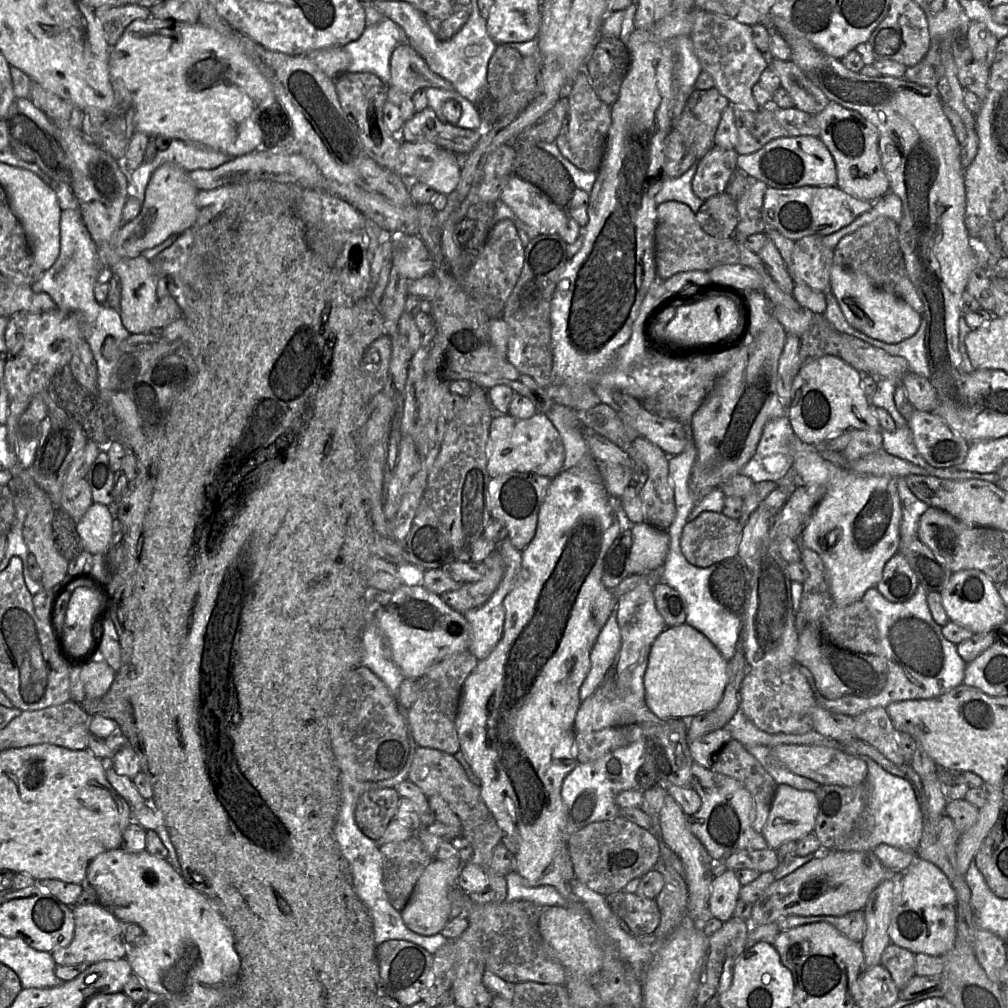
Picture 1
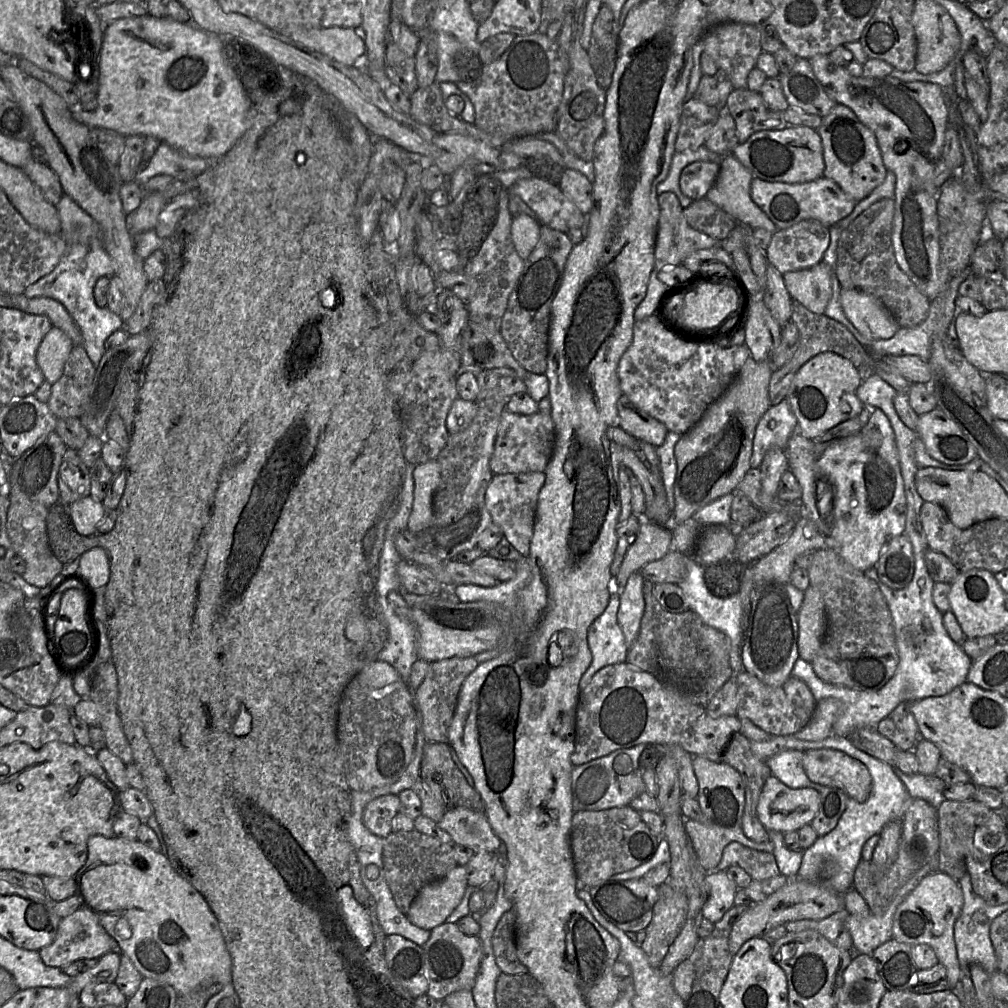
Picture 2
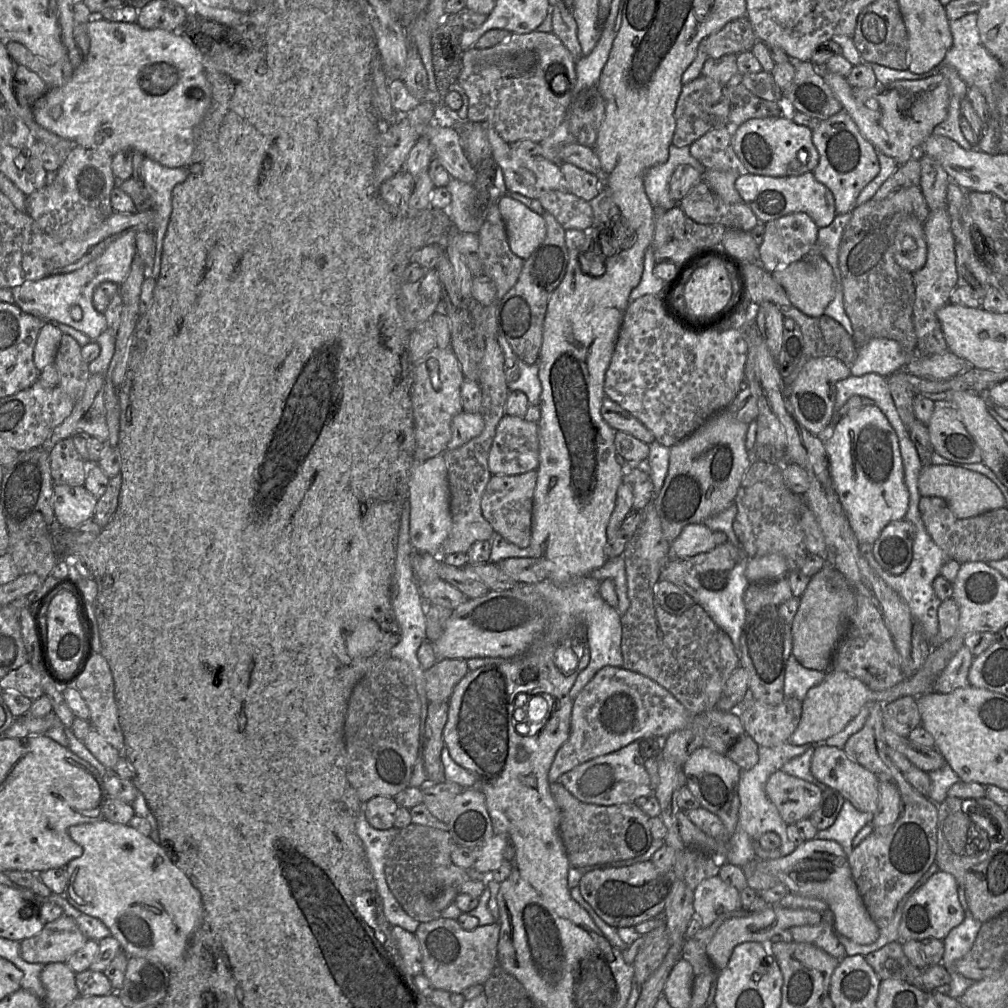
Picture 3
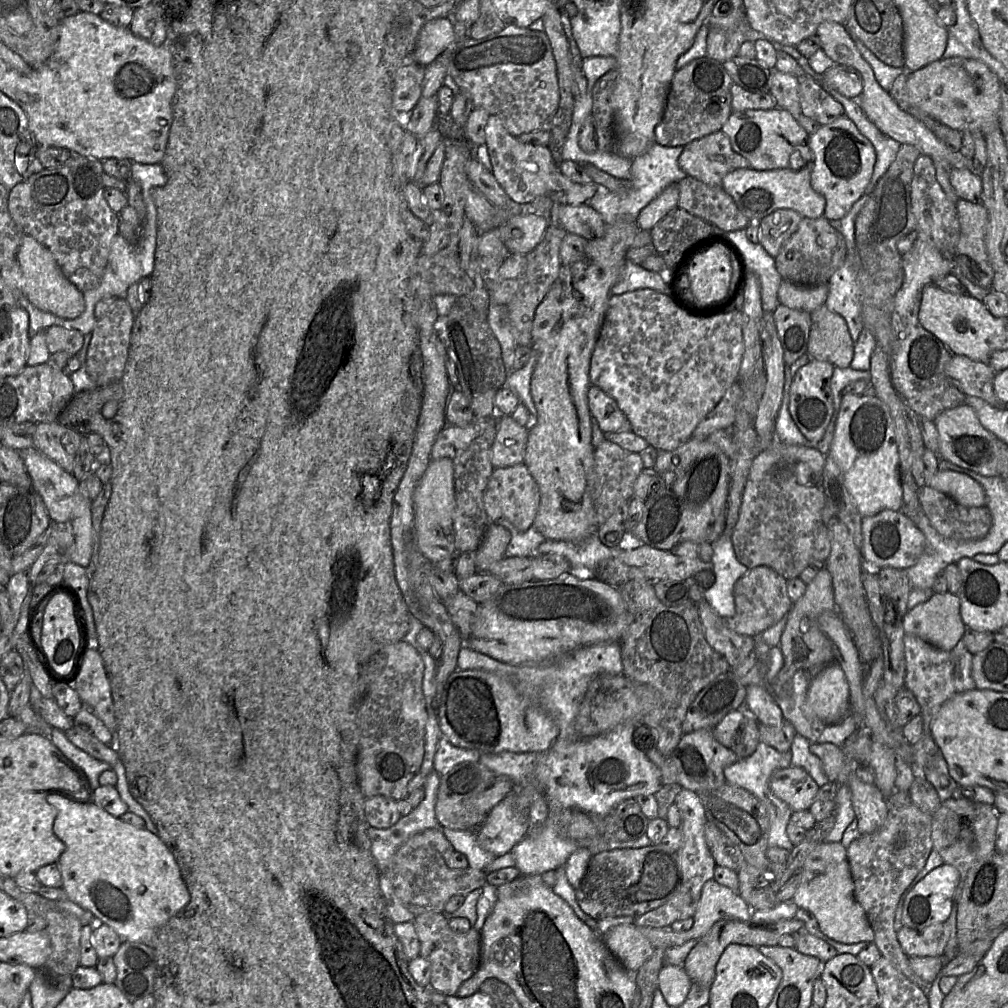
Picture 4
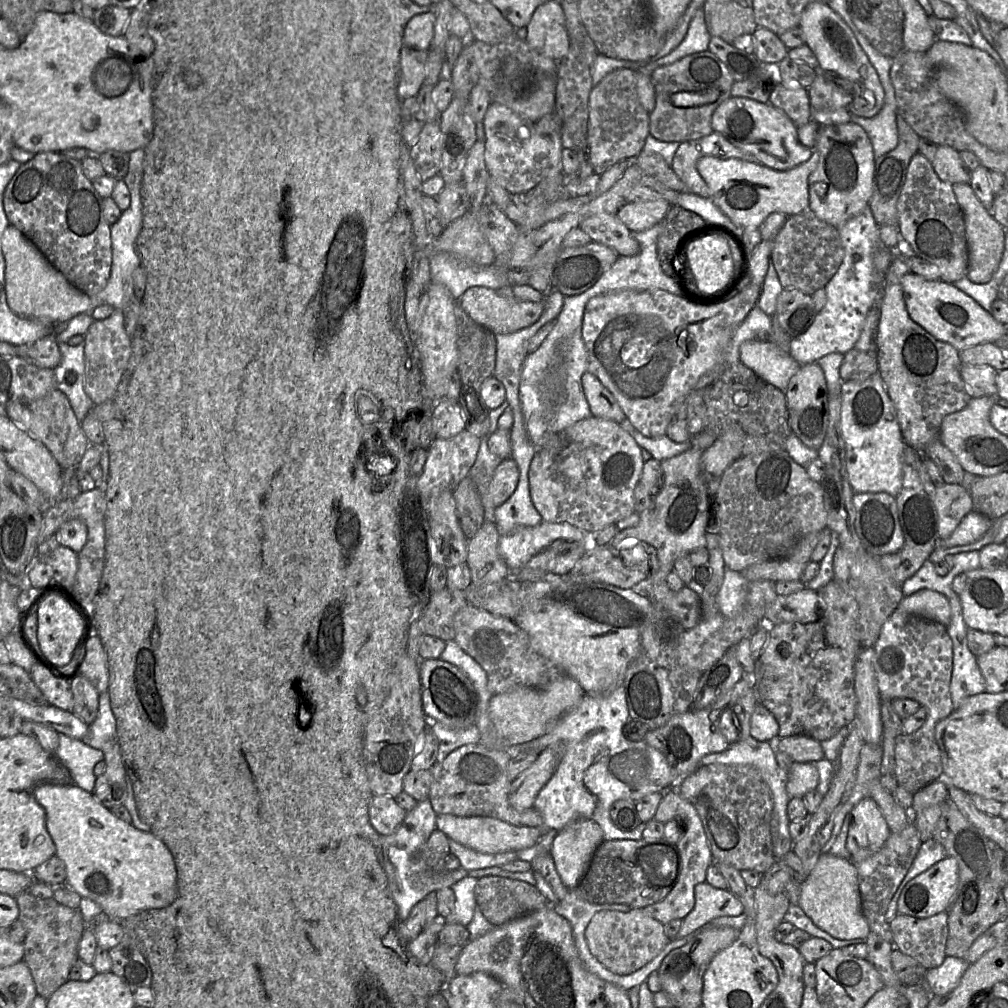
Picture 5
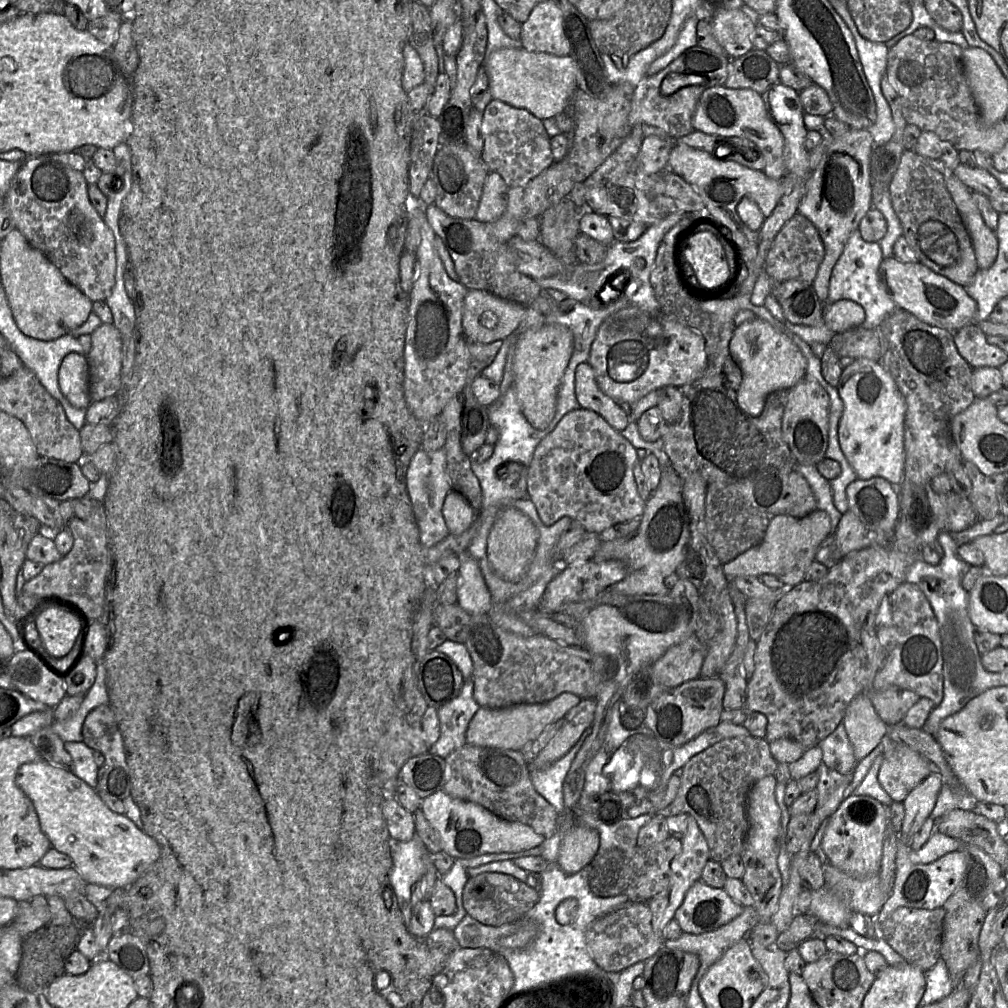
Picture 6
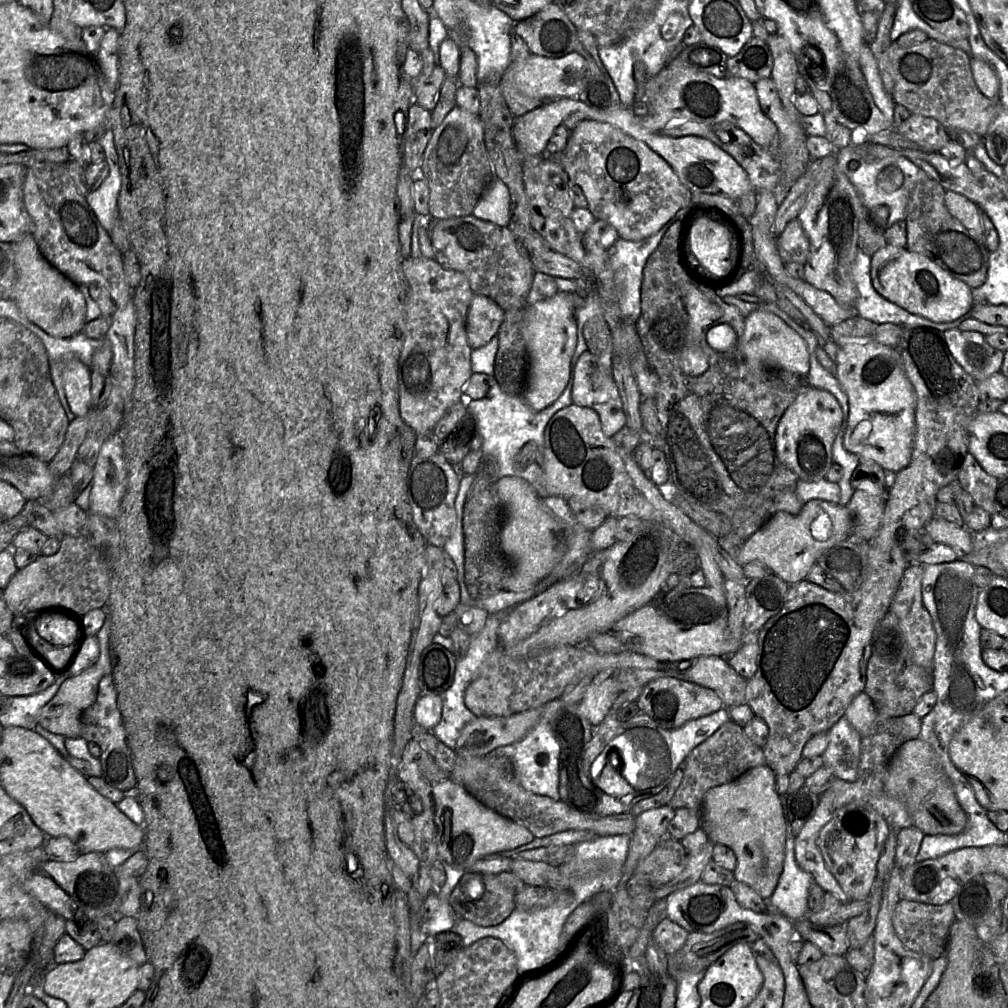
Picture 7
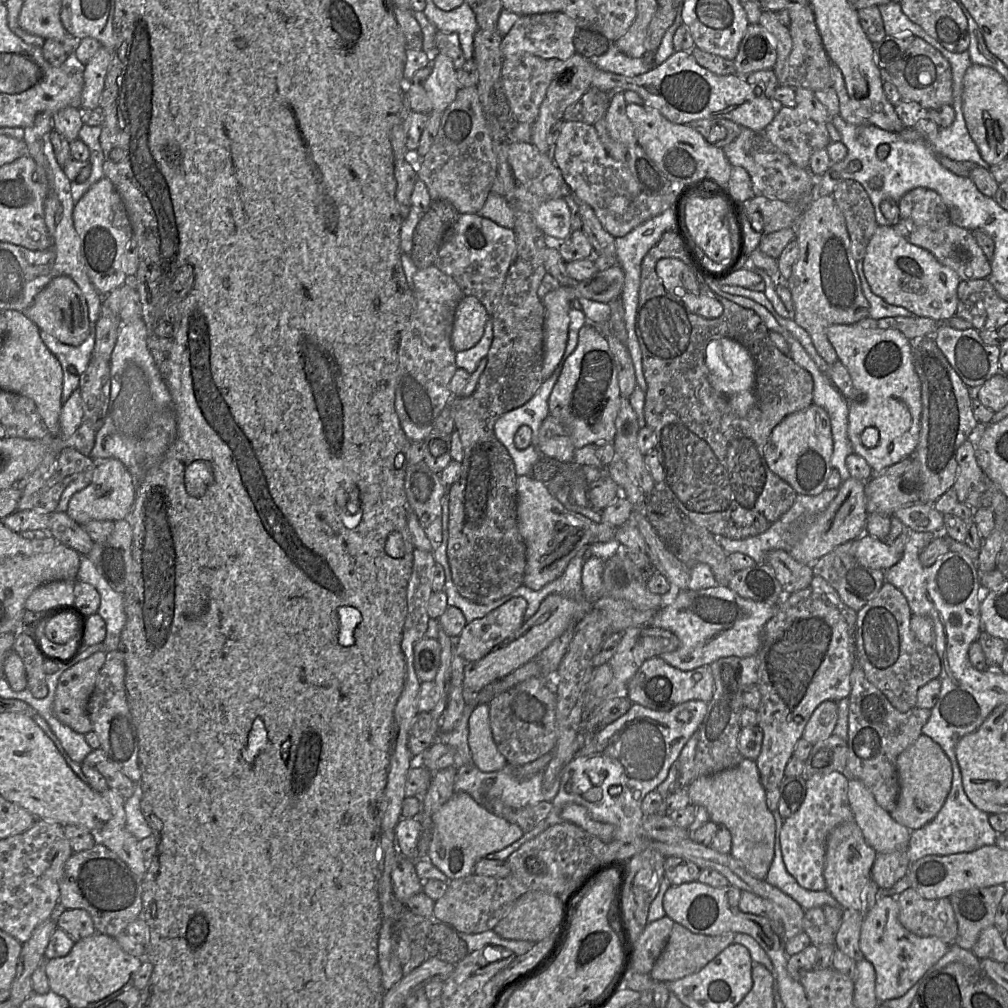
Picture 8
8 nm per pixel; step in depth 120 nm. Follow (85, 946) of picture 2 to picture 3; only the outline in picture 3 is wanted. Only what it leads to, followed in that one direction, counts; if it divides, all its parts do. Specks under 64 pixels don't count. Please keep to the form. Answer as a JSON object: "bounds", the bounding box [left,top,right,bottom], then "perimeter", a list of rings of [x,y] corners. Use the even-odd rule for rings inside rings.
{"bounds":[20,915,87,963],"perimeter":[[[62,915],[46,923],[36,935],[20,941],[21,956],[29,963],[66,962],[87,940],[74,919]]]}

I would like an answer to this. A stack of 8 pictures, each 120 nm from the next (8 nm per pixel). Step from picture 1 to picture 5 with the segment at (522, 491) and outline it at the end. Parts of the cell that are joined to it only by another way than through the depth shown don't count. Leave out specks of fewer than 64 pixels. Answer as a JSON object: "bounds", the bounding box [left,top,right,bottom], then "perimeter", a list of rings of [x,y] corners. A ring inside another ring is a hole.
{"bounds":[488,458,519,508],"perimeter":[[[511,458],[503,459],[494,470],[488,485],[488,503],[495,508],[514,493],[519,480],[519,469]]]}

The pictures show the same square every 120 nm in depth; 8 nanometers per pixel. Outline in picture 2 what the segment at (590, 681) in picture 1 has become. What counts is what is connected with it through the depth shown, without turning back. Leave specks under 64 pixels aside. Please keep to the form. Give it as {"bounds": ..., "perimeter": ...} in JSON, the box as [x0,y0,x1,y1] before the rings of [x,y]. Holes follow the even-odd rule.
{"bounds":[580,582,628,692],"perimeter":[[[610,582],[608,589],[610,593],[609,603],[588,630],[587,639],[592,662],[580,679],[580,692],[588,686],[600,669],[626,661],[628,648],[617,620],[619,596],[611,592]]]}

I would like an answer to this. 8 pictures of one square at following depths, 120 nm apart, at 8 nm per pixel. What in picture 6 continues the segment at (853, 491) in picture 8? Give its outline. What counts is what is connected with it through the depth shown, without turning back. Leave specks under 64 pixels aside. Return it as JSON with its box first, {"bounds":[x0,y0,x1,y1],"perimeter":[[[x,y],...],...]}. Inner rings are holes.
{"bounds":[723,509,830,589],"perimeter":[[[816,509],[802,518],[789,515],[774,516],[759,544],[723,565],[724,575],[729,581],[741,575],[758,577],[761,574],[772,574],[784,584],[786,589],[794,587],[804,580],[806,570],[814,561],[817,548],[830,532],[830,517],[820,509]]]}

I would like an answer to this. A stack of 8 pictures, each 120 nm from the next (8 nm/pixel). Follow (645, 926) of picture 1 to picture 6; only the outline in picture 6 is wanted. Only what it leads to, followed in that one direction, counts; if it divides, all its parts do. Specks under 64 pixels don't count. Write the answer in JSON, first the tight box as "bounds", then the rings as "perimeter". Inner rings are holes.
{"bounds":[589,837,681,902],"perimeter":[[[668,837],[666,840],[633,850],[611,849],[597,853],[591,862],[589,887],[599,897],[625,895],[632,902],[647,902],[664,890],[671,878],[673,859],[681,853],[681,840]]]}

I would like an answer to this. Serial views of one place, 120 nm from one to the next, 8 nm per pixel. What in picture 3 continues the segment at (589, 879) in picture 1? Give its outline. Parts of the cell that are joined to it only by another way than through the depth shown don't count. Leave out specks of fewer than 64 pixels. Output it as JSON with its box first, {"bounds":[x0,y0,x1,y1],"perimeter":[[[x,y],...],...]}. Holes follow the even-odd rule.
{"bounds":[550,782,653,869],"perimeter":[[[559,782],[551,784],[550,791],[560,810],[559,830],[571,867],[580,869],[629,860],[650,848],[653,842],[650,817],[635,803],[612,806],[584,803]]]}

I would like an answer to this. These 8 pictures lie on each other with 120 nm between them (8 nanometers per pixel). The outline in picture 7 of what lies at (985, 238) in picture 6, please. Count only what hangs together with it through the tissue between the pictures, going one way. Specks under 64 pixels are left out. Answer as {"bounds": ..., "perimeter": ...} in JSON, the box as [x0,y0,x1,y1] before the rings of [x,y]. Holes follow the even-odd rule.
{"bounds":[944,190,984,243],"perimeter":[[[952,190],[945,192],[944,203],[948,212],[983,243],[984,232],[978,205]]]}

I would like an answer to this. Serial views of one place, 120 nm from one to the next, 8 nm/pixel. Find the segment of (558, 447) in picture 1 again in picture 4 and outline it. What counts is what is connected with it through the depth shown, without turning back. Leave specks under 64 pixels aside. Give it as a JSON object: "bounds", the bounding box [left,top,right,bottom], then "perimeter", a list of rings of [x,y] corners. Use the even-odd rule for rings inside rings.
{"bounds":[491,415,529,468],"perimeter":[[[503,415],[491,447],[491,462],[494,468],[524,463],[529,428],[519,424],[511,415]]]}

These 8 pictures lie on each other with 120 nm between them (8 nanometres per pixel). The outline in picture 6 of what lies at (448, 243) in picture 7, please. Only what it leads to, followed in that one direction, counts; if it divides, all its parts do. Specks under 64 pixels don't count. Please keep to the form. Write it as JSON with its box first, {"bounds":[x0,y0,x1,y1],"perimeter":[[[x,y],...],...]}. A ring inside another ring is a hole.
{"bounds":[424,203,539,306],"perimeter":[[[434,203],[424,206],[428,222],[446,247],[453,260],[459,282],[468,290],[487,291],[501,299],[524,306],[530,305],[539,295],[537,280],[521,273],[515,266],[507,242],[496,239],[487,231],[486,223],[475,218],[461,219],[448,216]]]}

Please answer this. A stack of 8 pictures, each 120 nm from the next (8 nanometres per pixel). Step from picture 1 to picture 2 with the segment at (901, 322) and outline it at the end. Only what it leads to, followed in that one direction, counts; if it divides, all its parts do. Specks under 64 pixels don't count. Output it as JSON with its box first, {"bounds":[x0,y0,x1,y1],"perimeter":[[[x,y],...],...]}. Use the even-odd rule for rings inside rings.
{"bounds":[840,289,900,340],"perimeter":[[[841,289],[840,302],[847,319],[869,340],[890,339],[900,329],[895,318],[871,294],[859,289]]]}

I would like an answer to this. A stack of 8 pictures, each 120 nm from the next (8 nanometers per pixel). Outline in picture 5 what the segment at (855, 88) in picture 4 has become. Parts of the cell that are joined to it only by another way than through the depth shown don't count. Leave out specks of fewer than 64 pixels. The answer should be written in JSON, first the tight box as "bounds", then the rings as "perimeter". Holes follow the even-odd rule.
{"bounds":[807,73,852,110],"perimeter":[[[823,73],[817,74],[807,89],[812,110],[848,108],[852,101],[852,94],[846,87]]]}

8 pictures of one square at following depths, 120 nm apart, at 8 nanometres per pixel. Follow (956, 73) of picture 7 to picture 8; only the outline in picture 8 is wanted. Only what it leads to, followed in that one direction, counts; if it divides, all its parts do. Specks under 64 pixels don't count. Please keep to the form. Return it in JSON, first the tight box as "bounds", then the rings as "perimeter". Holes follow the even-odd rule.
{"bounds":[884,38,953,110],"perimeter":[[[914,38],[908,49],[898,60],[888,66],[884,74],[885,78],[890,80],[895,85],[903,100],[916,102],[927,110],[936,109],[943,105],[952,106],[953,104],[953,81],[951,66],[938,50],[921,38]]]}

